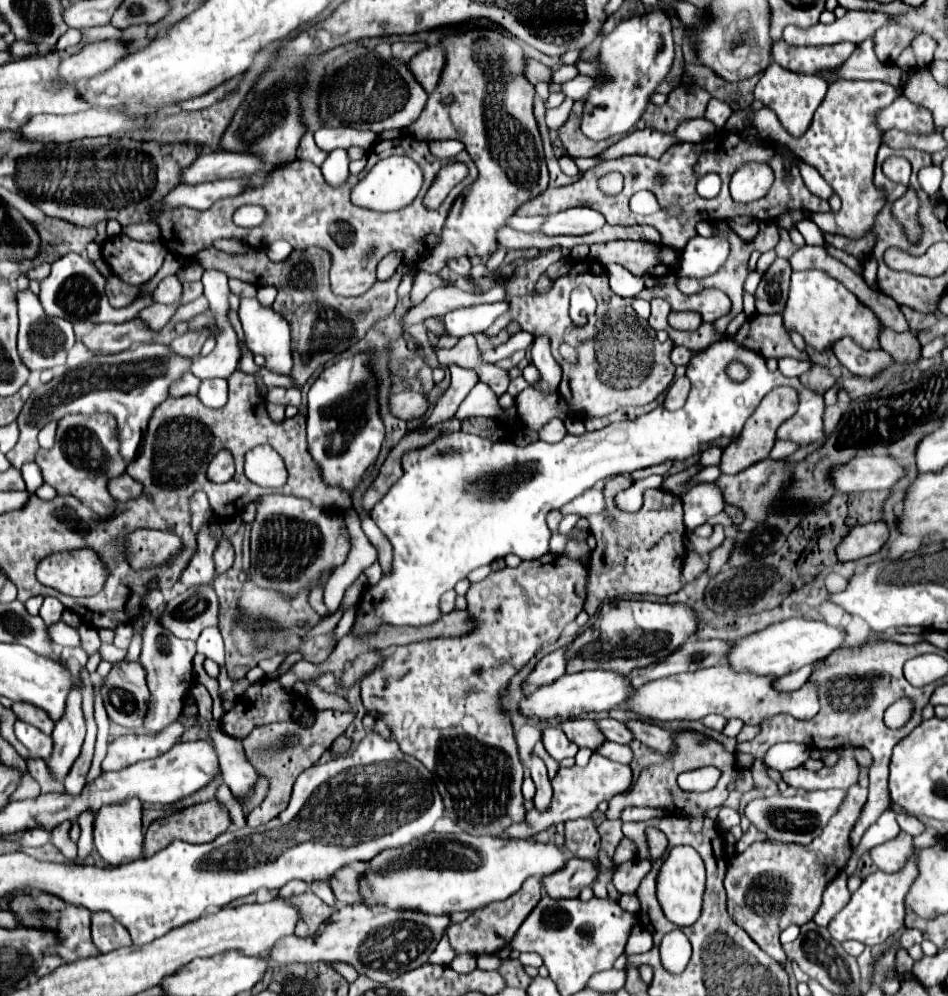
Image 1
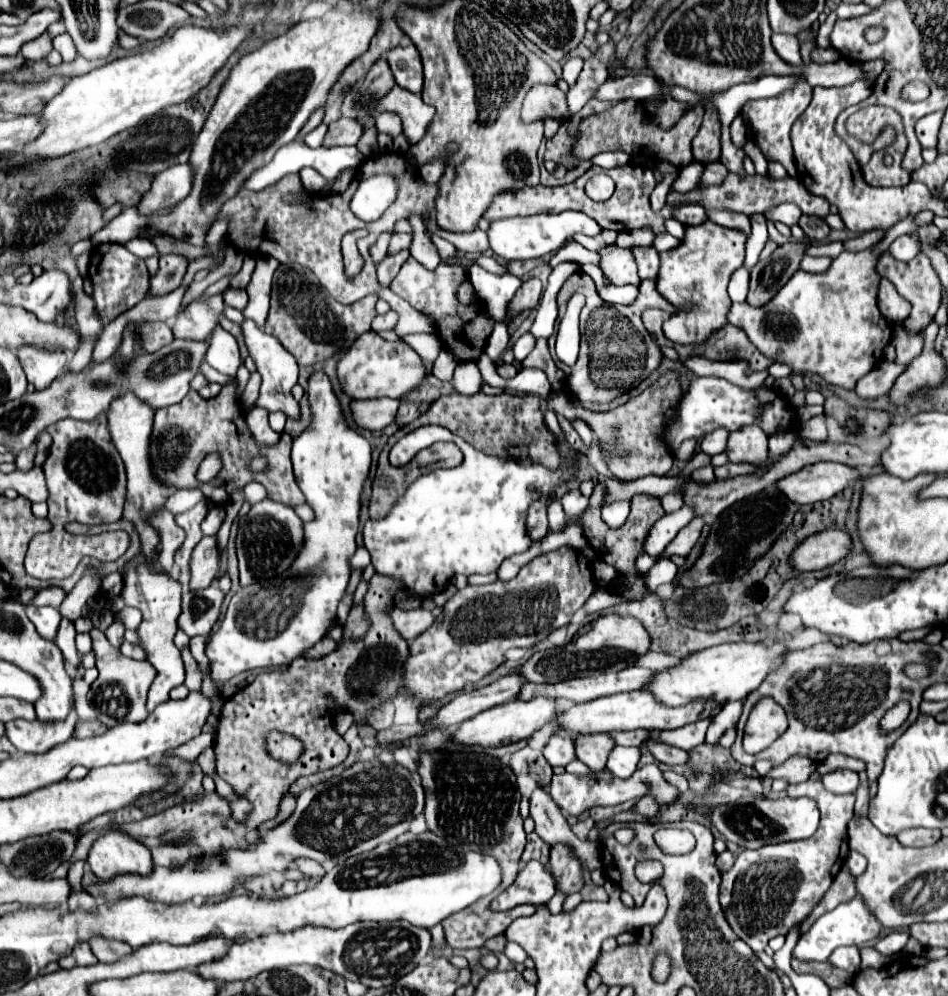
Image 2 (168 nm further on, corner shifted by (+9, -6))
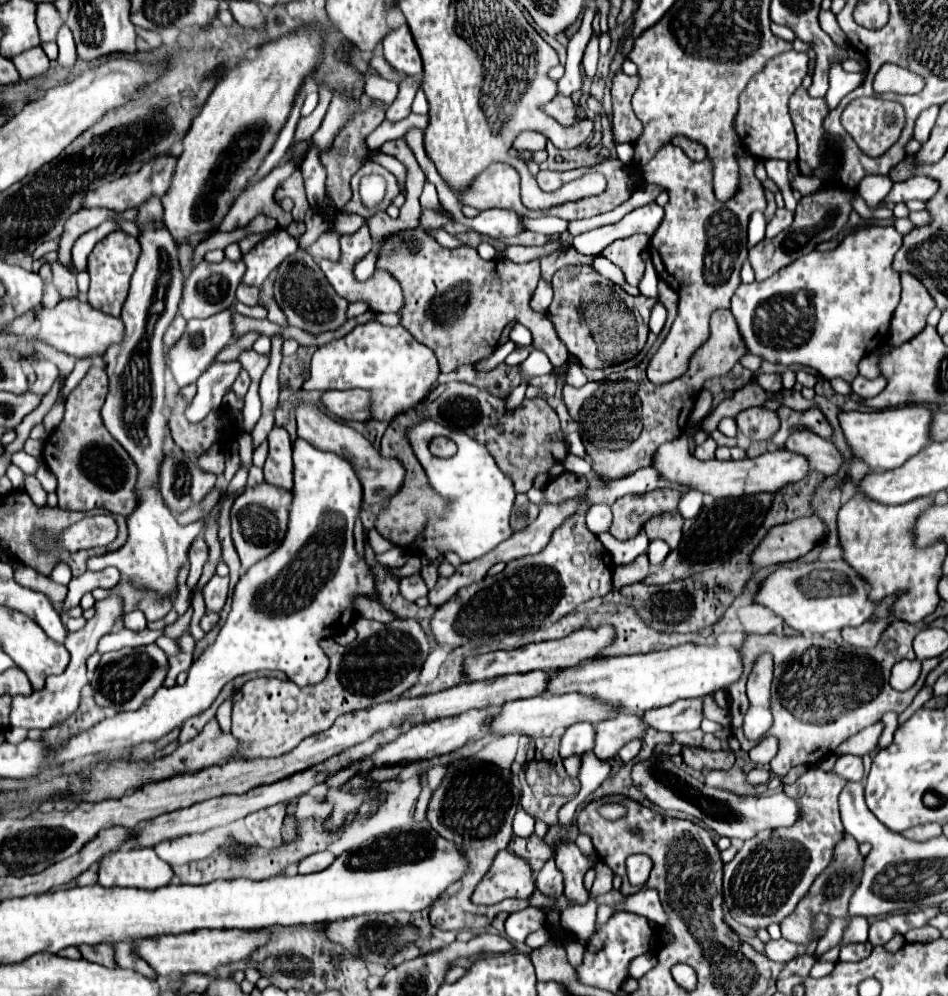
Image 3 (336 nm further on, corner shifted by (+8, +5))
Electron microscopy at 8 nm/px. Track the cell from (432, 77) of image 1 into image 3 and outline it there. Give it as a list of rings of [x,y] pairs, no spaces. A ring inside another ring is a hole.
[[[406,24],[386,34],[382,46],[384,46],[384,58],[392,68],[396,68],[406,76],[414,76],[422,80],[422,60],[414,44],[414,38],[410,34],[410,28]]]

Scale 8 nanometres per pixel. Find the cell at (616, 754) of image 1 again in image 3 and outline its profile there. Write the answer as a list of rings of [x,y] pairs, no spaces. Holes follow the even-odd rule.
[[[640,738],[630,740],[628,744],[624,744],[624,746],[618,750],[618,758],[620,758],[624,764],[630,762],[630,760],[636,758],[636,754],[640,752],[640,746],[642,746],[642,740],[640,740]]]

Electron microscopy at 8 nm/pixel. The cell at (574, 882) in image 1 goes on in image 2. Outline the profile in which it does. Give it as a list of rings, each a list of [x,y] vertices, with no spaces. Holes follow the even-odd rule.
[[[529,861],[515,877],[515,881],[491,901],[489,909],[493,911],[509,911],[517,905],[531,903],[543,905],[555,895],[555,879],[551,871],[543,867],[539,861]]]

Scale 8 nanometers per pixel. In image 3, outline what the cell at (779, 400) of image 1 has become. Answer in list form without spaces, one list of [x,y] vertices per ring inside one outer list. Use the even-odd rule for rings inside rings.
[[[746,408],[736,416],[738,430],[750,440],[770,440],[780,426],[776,412],[766,408]]]

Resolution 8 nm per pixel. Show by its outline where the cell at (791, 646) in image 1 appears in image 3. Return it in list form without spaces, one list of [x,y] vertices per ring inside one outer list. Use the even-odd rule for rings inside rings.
[[[680,644],[668,650],[604,658],[602,662],[558,670],[548,686],[548,692],[582,692],[598,696],[610,704],[620,704],[630,712],[644,712],[650,708],[668,706],[680,698],[700,698],[718,690],[726,690],[732,682],[740,680],[742,666],[744,660],[740,646]]]

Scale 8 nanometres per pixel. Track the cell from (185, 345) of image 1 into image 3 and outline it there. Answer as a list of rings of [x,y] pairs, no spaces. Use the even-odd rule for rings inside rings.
[[[222,260],[218,264],[210,264],[210,262],[202,262],[200,266],[196,266],[192,270],[192,274],[184,280],[184,292],[182,292],[182,300],[180,300],[180,314],[186,320],[192,318],[208,318],[216,312],[228,310],[232,308],[232,304],[236,302],[236,286],[240,284],[242,276],[244,276],[244,262],[230,262],[230,260]]]

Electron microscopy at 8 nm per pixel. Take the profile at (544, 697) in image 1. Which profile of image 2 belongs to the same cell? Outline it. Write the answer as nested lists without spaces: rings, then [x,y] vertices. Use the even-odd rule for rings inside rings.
[[[535,697],[531,701],[519,701],[519,699],[511,699],[499,707],[491,707],[467,721],[463,721],[453,733],[451,733],[451,741],[455,745],[463,745],[463,747],[499,747],[499,745],[509,745],[509,743],[517,743],[521,739],[531,737],[533,731],[541,729],[543,725],[551,723],[551,717],[555,717],[557,713],[557,701],[551,701],[547,697]]]

